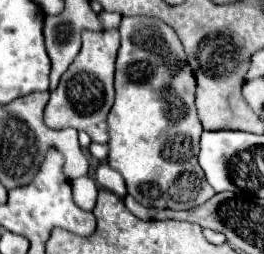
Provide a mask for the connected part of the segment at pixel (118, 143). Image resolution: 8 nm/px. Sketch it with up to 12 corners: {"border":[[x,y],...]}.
{"border":[[121,20],[107,164],[143,206],[215,190],[171,26]]}

